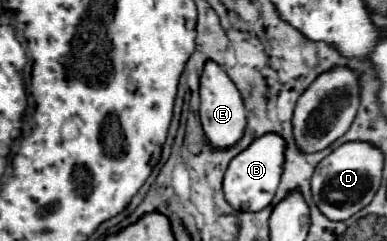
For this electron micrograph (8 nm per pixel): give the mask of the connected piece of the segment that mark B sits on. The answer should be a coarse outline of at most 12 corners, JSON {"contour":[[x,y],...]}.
{"contour":[[266,133],[230,161],[226,201],[262,211],[282,175],[280,135]]}

